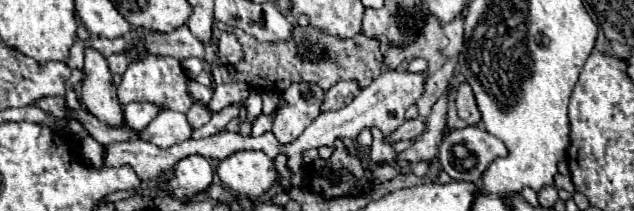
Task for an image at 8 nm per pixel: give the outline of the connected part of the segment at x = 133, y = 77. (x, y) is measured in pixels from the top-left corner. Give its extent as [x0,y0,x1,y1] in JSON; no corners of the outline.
[118,56,194,112]

